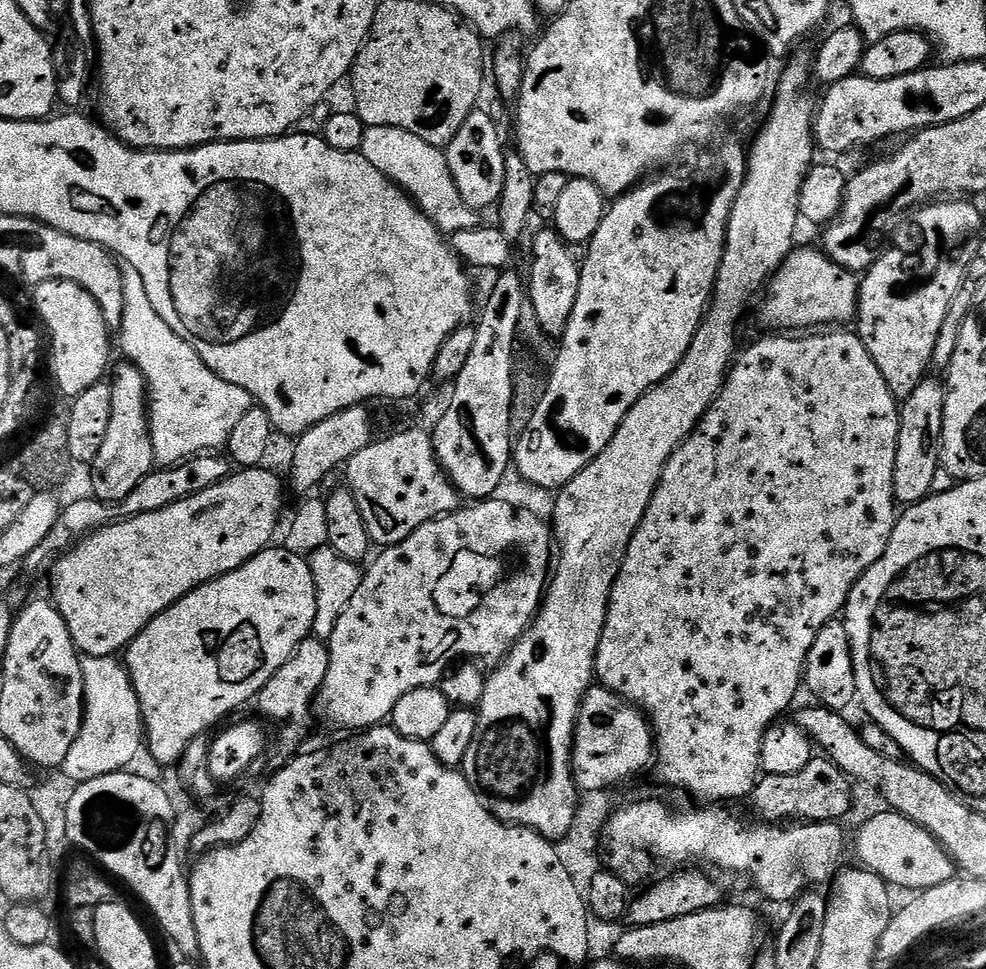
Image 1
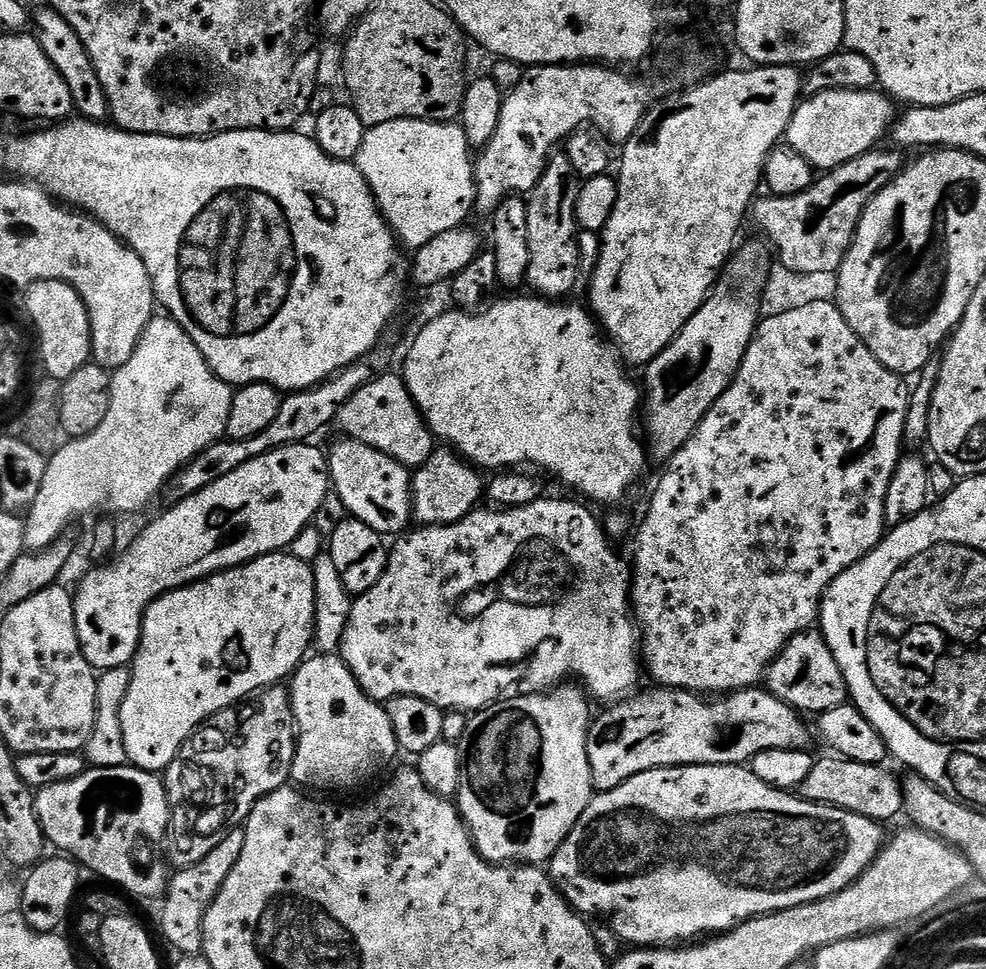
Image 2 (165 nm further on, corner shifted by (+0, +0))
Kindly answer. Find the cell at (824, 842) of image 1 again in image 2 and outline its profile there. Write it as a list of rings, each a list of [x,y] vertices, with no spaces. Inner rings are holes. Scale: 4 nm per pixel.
[[[687,764],[684,768],[655,768],[642,774],[634,774],[622,786],[614,790],[596,792],[586,806],[582,818],[570,830],[566,842],[552,856],[550,875],[553,884],[585,918],[603,918],[614,934],[625,945],[637,948],[658,948],[672,946],[677,942],[692,942],[697,938],[711,938],[717,934],[729,932],[742,922],[767,912],[781,912],[794,906],[813,904],[816,900],[825,900],[850,886],[869,868],[881,848],[886,843],[886,835],[879,823],[865,816],[833,808],[830,804],[815,804],[813,800],[801,800],[799,795],[788,790],[766,786],[752,772],[751,767],[742,764]]]

